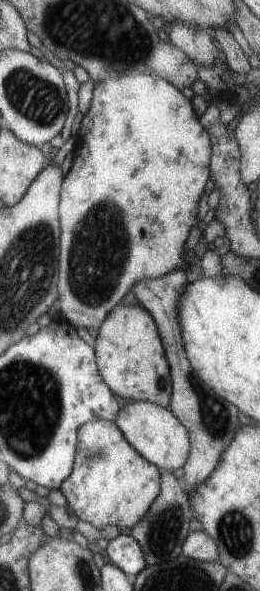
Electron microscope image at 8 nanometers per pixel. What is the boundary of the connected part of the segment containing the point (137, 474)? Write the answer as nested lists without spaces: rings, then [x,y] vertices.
[[[96,418],[77,428],[73,467],[59,489],[78,520],[96,528],[104,525],[132,528],[149,509],[159,488],[160,469],[129,445],[115,422]]]

